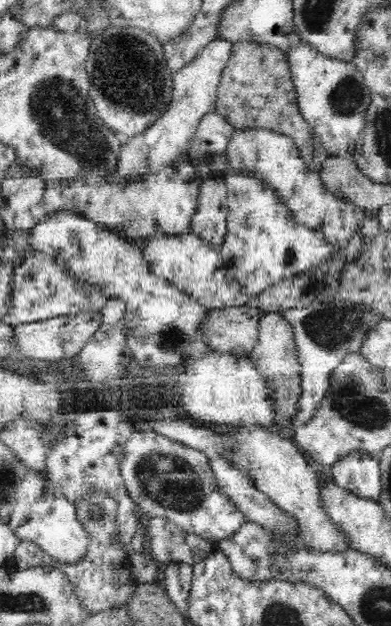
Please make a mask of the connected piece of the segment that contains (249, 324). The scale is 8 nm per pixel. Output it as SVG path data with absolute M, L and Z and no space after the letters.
M248 304L208 309L198 330L211 351L248 356L256 345L262 315Z

